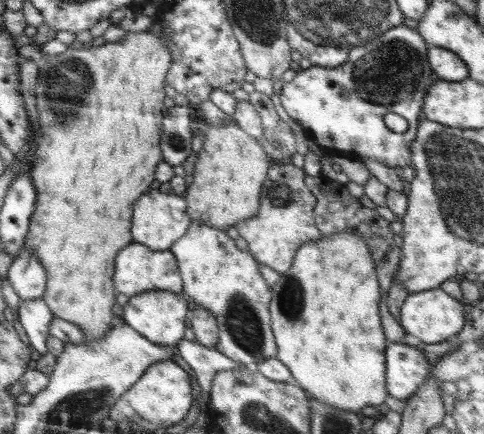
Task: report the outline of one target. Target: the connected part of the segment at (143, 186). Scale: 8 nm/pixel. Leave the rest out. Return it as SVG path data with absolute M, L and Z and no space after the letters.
M150 29L146 31L140 32L130 32L127 31L126 35L120 39L118 42L107 42L101 46L90 47L90 48L80 48L73 49L72 46L69 47L66 52L62 52L62 54L54 55L50 57L50 60L47 62L42 62L39 68L39 74L36 83L36 103L37 103L37 111L40 117L40 130L41 130L41 138L38 141L38 156L36 158L36 162L33 164L34 175L32 176L32 180L35 181L36 188L39 193L38 206L34 214L31 216L31 224L30 231L28 232L27 239L25 240L25 244L20 251L24 251L24 249L30 249L36 257L38 257L38 262L42 264L44 270L46 271L47 282L46 288L43 292L42 298L46 301L46 305L48 305L48 309L54 313L54 316L58 316L58 318L63 318L64 320L68 320L75 325L80 326L78 329L82 329L84 331L84 343L90 343L90 341L94 341L94 339L102 339L104 335L110 331L110 322L112 322L112 306L114 306L114 286L112 284L112 274L114 274L114 256L118 254L118 252L122 251L124 247L128 247L131 243L133 243L133 239L131 238L131 224L130 218L132 218L132 204L146 192L146 190L150 190L150 184L154 182L156 168L161 161L163 161L163 155L161 154L160 148L160 136L161 136L161 127L162 120L164 119L164 111L166 110L163 104L164 98L166 98L166 92L164 90L164 84L166 83L166 74L168 74L168 70L170 70L172 66L172 53L170 53L170 47L168 47L168 41L166 41L166 37L162 37L160 34L152 34Z

